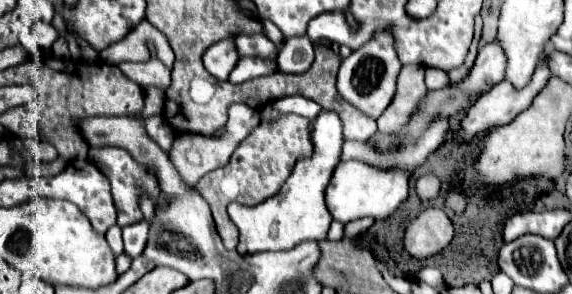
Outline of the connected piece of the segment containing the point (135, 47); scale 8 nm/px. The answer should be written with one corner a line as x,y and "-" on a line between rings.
141,20
141,24
137,24
123,40
101,52
105,62
115,65
125,61
147,62
151,56
157,56
159,61
172,69
175,55
167,38
147,20

